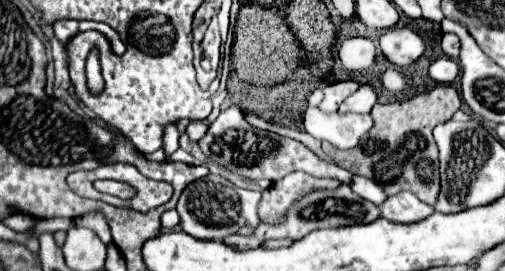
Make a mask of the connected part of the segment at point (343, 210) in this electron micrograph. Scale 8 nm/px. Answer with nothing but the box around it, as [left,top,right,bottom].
[224,184,380,250]

